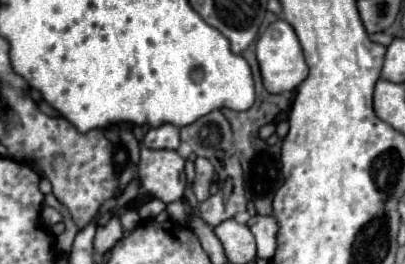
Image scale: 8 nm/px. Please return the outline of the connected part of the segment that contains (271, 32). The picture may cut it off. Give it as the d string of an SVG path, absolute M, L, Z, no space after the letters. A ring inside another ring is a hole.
M277 19L275 23L271 23L265 29L265 33L259 37L259 41L257 41L257 59L259 59L259 67L261 67L261 75L263 75L263 85L269 93L293 91L309 75L309 69L307 69L305 59L303 59L301 43L299 43L293 27L283 19Z

